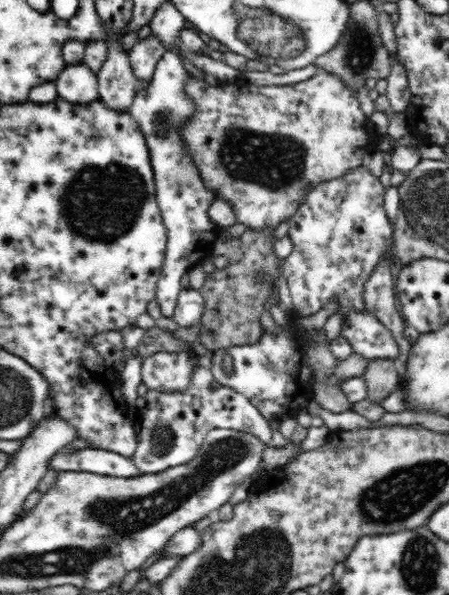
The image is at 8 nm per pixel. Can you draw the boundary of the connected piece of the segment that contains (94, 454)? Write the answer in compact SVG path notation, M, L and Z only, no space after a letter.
M87 448L75 451L75 453L69 453L67 455L65 452L53 457L49 461L49 470L57 470L57 472L87 472L91 474L97 474L101 476L113 476L113 477L124 477L130 478L141 474L137 466L133 464L131 458L125 458L119 453L113 453L105 451L105 449L93 449Z

